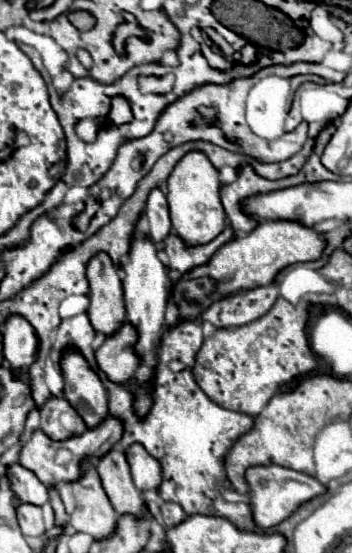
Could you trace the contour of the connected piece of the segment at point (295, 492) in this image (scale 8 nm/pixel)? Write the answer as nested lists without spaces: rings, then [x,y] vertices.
[[[256,466],[250,468],[246,472],[246,480],[252,488],[252,516],[256,520],[256,524],[260,528],[272,528],[276,524],[280,524],[282,520],[286,520],[292,512],[296,512],[302,504],[306,504],[308,500],[320,496],[326,492],[326,486],[320,484],[314,476],[290,470],[290,468],[282,468],[282,466]]]

